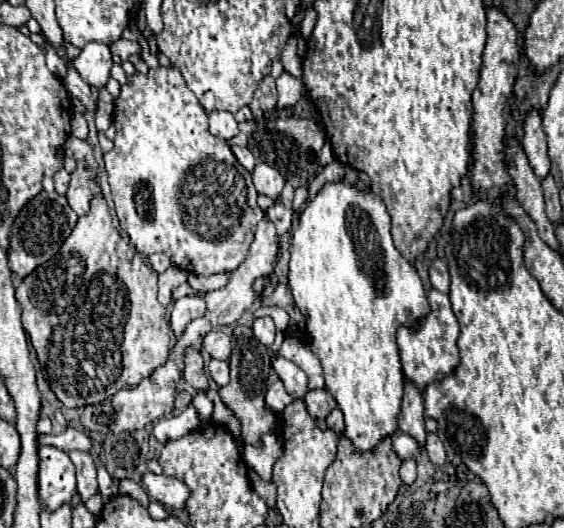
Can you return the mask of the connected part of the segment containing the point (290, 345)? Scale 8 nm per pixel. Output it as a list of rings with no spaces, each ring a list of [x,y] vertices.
[[[291,337],[291,339],[285,339],[281,349],[279,349],[279,355],[283,355],[285,359],[297,363],[307,379],[309,379],[309,389],[321,389],[323,387],[323,373],[321,373],[321,363],[317,361],[317,357],[313,355],[311,349],[307,349],[307,343]]]

